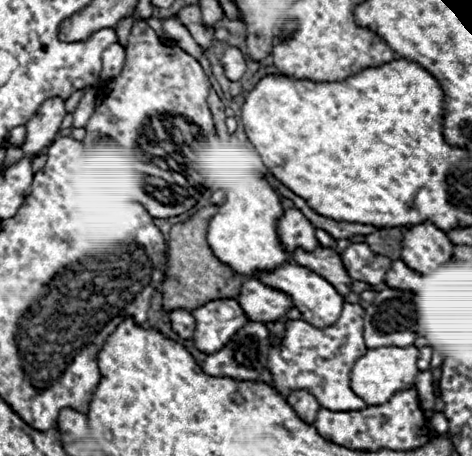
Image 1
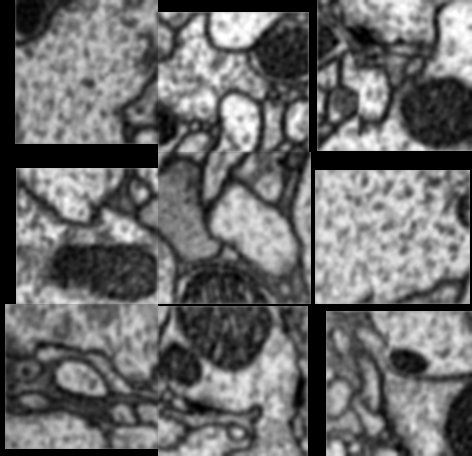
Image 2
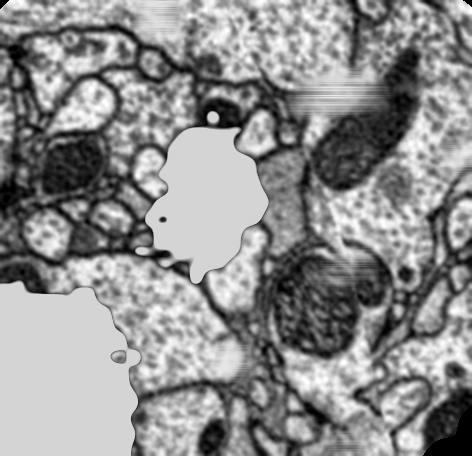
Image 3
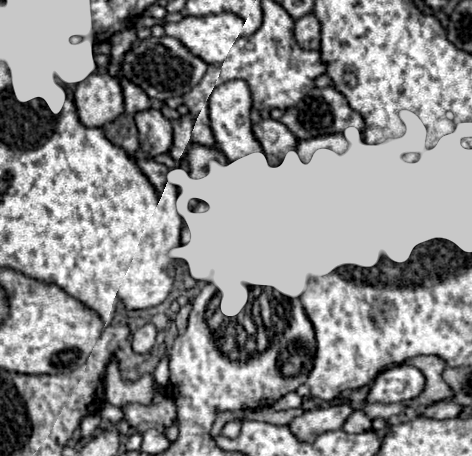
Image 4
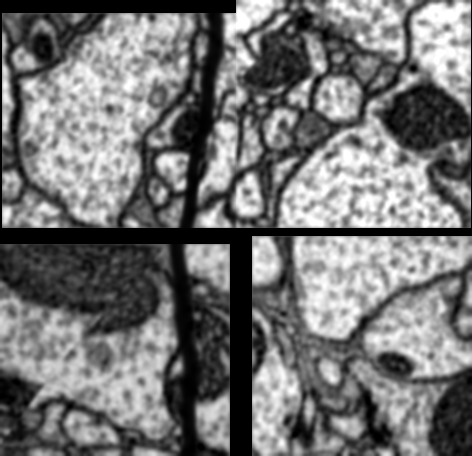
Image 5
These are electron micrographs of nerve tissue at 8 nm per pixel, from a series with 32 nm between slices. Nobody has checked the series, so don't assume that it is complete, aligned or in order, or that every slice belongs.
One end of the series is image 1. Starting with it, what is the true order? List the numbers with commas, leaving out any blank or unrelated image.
1, 5, 4, 3, 2

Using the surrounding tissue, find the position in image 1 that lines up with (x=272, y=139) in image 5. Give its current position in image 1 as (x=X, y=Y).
(x=351, y=260)

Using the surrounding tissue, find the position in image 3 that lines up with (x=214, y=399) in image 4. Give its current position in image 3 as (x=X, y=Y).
(x=353, y=389)

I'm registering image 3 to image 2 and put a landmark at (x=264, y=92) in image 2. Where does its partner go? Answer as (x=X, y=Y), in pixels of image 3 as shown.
(x=118, y=171)

